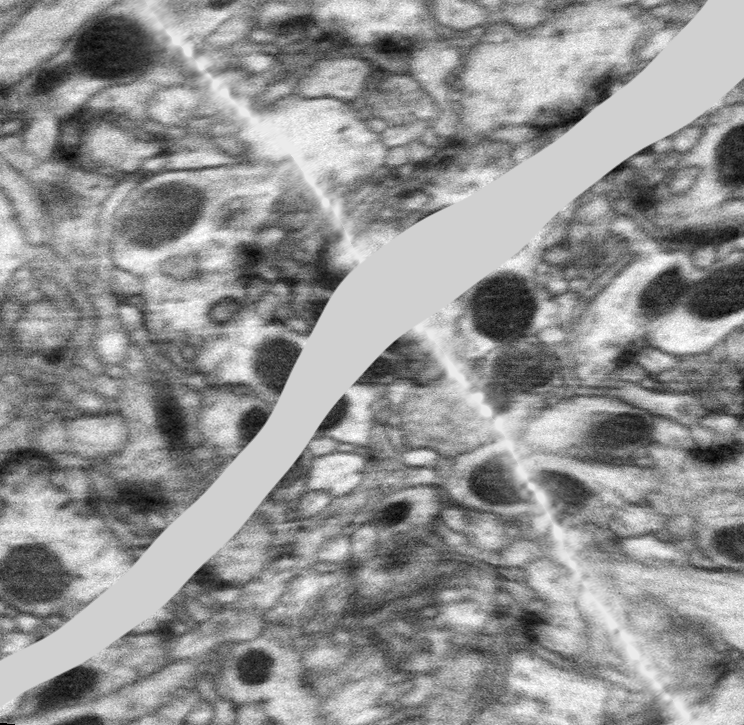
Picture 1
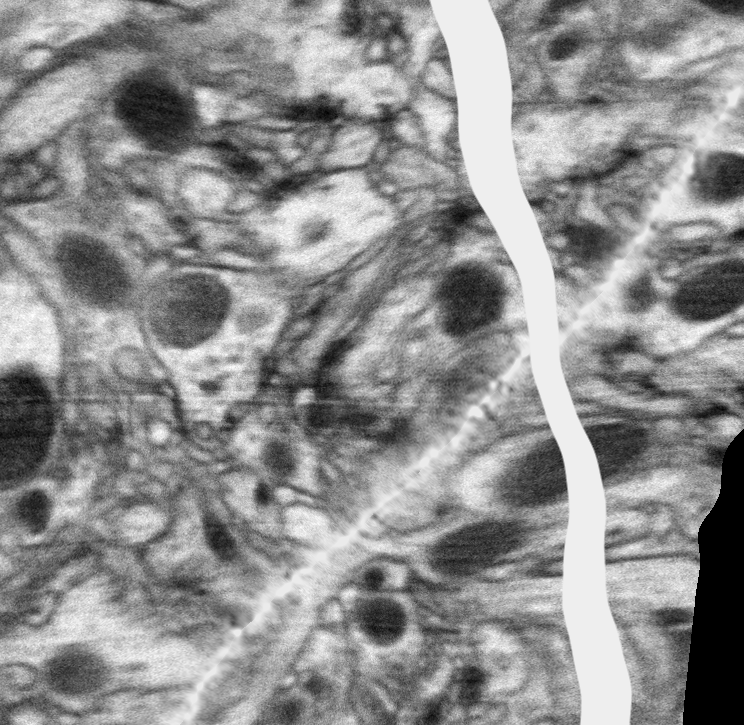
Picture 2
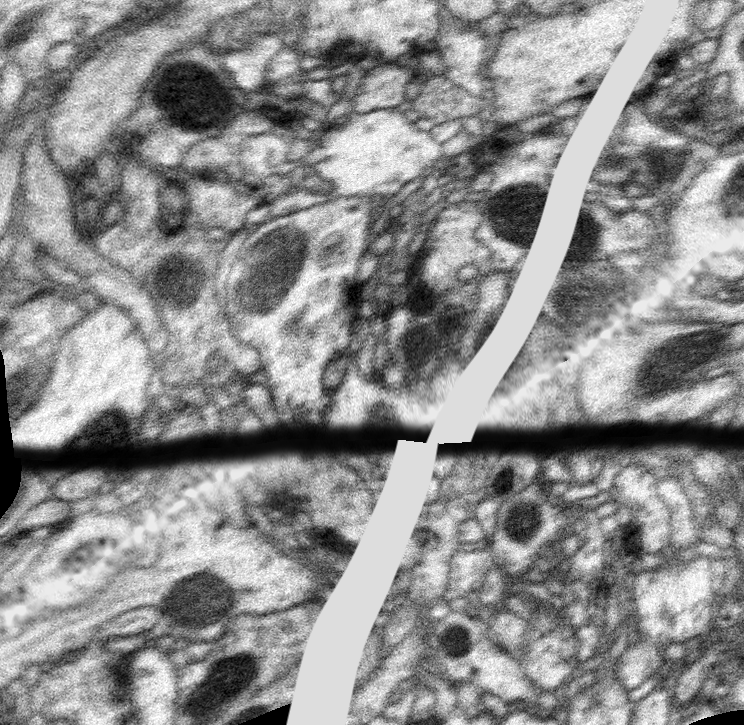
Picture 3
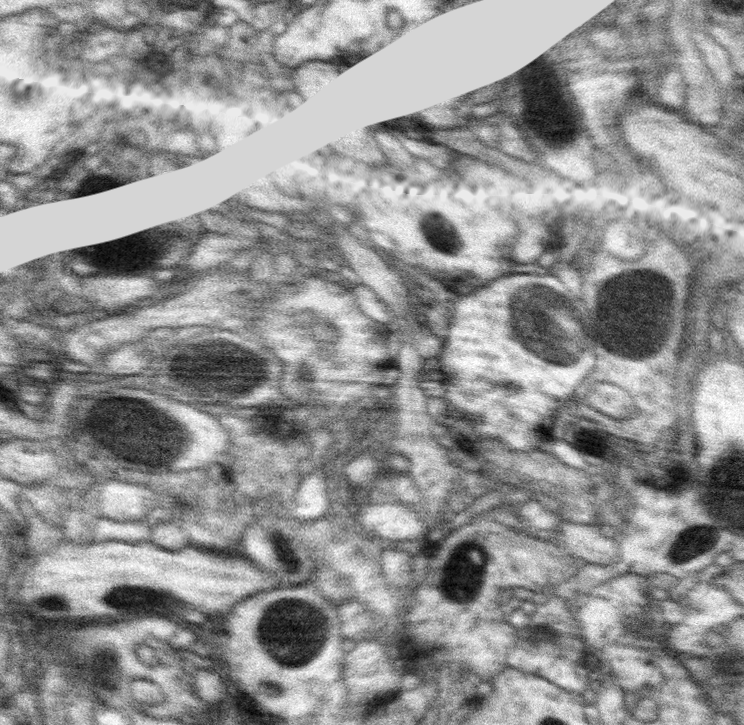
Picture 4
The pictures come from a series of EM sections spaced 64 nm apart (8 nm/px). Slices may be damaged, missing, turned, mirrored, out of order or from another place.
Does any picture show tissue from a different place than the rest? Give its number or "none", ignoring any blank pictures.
none

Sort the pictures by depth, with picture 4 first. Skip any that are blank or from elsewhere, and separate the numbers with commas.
4, 2, 3, 1

